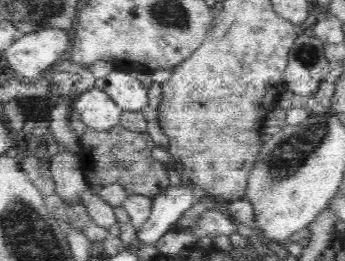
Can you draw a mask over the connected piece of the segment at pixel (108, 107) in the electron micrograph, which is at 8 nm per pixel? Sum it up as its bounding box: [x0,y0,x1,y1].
[73,86,124,132]

